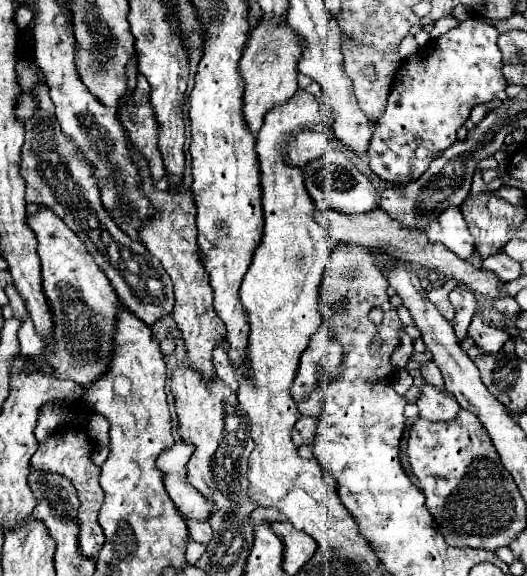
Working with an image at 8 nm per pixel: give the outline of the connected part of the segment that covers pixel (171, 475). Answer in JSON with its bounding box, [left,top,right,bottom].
[158,436,212,520]

